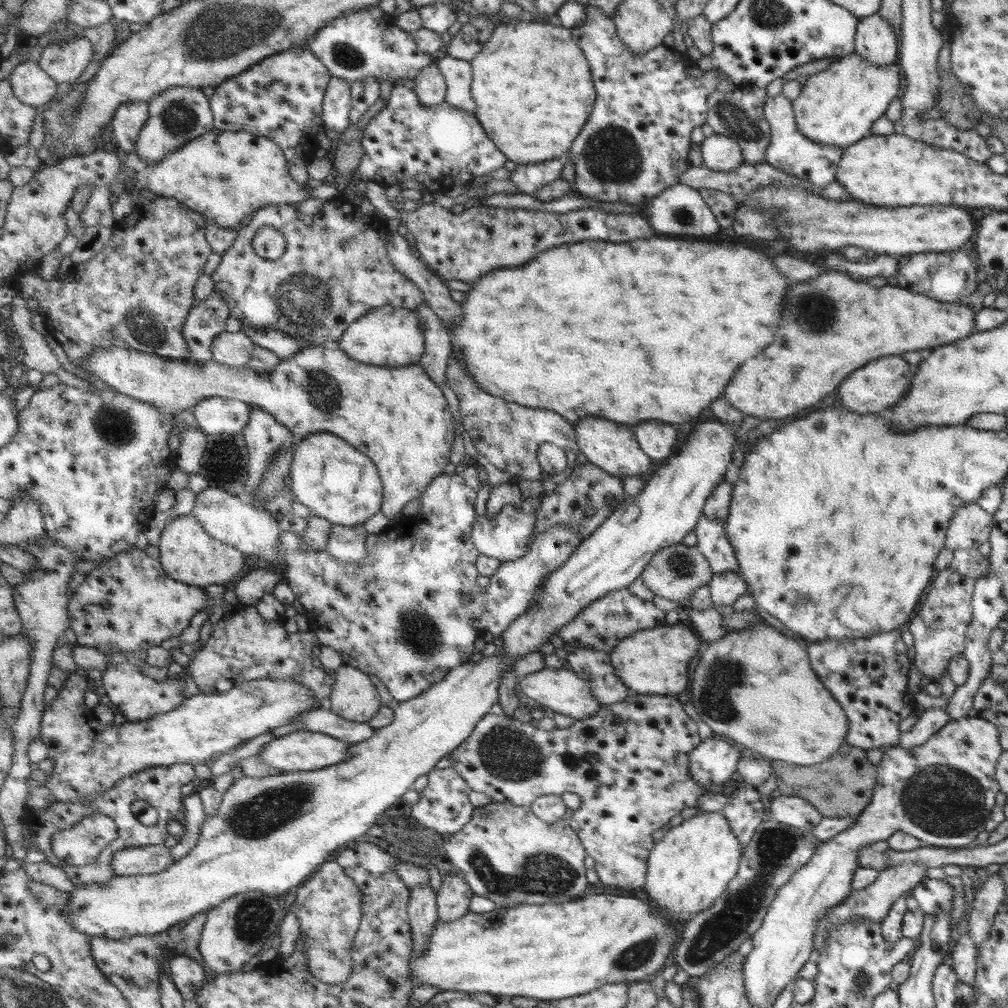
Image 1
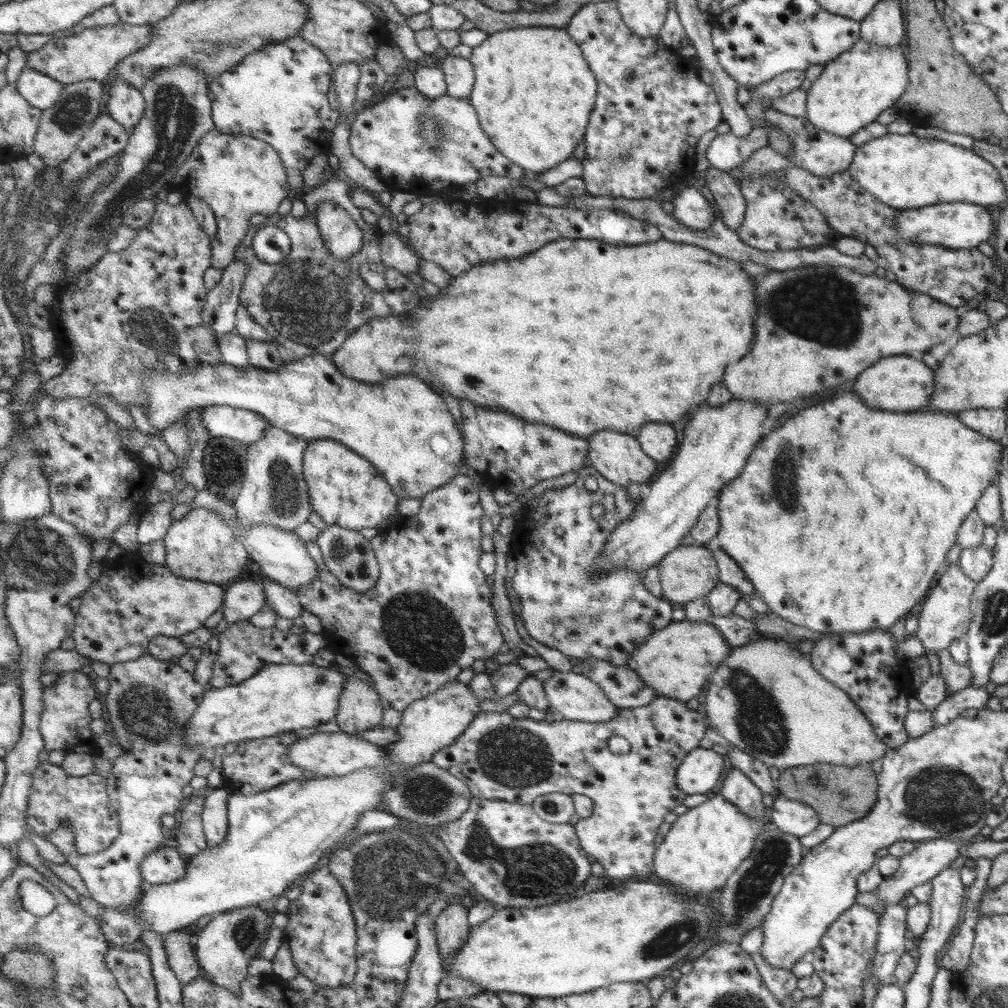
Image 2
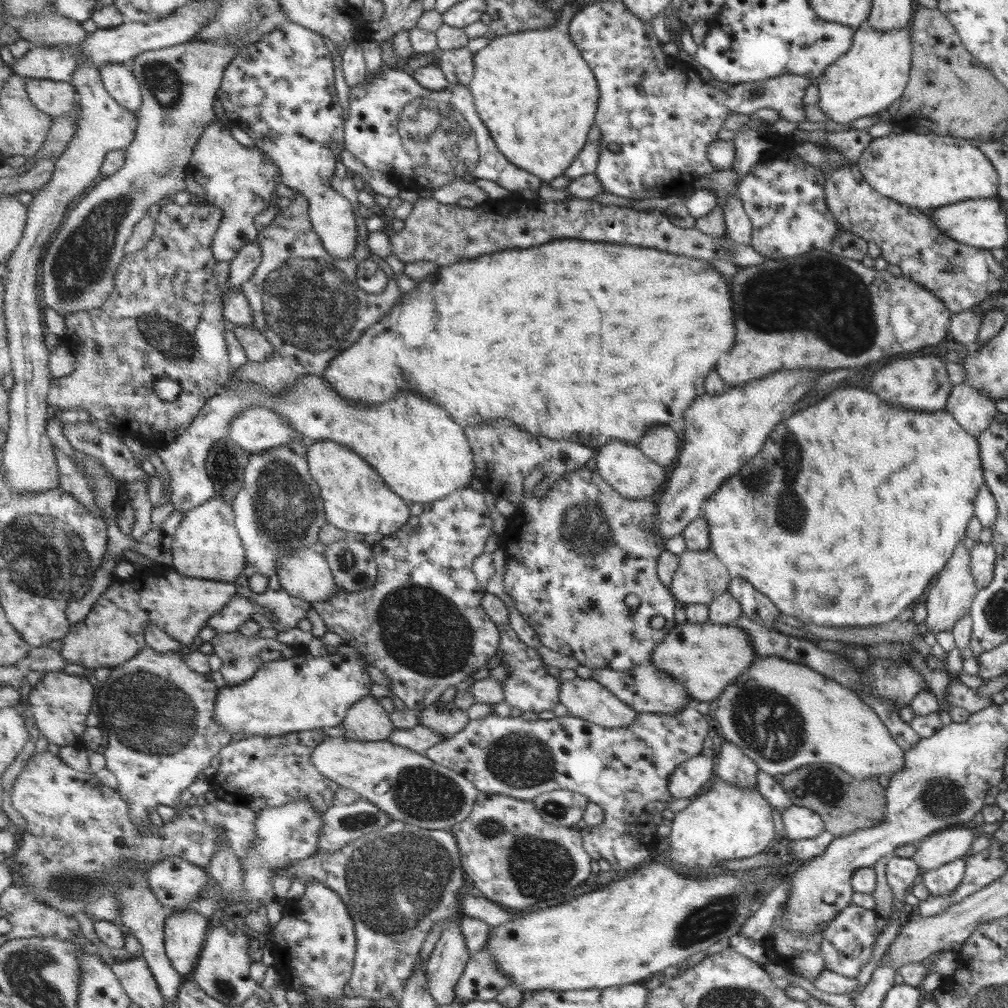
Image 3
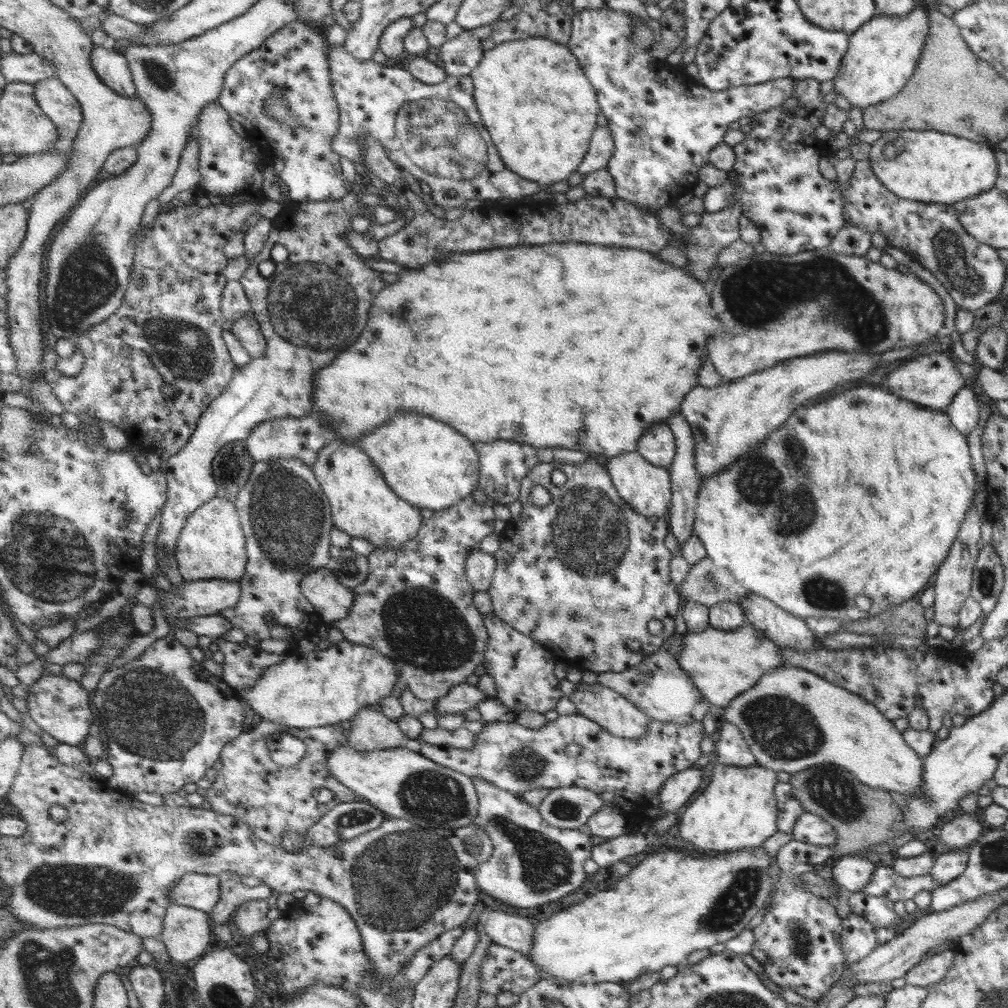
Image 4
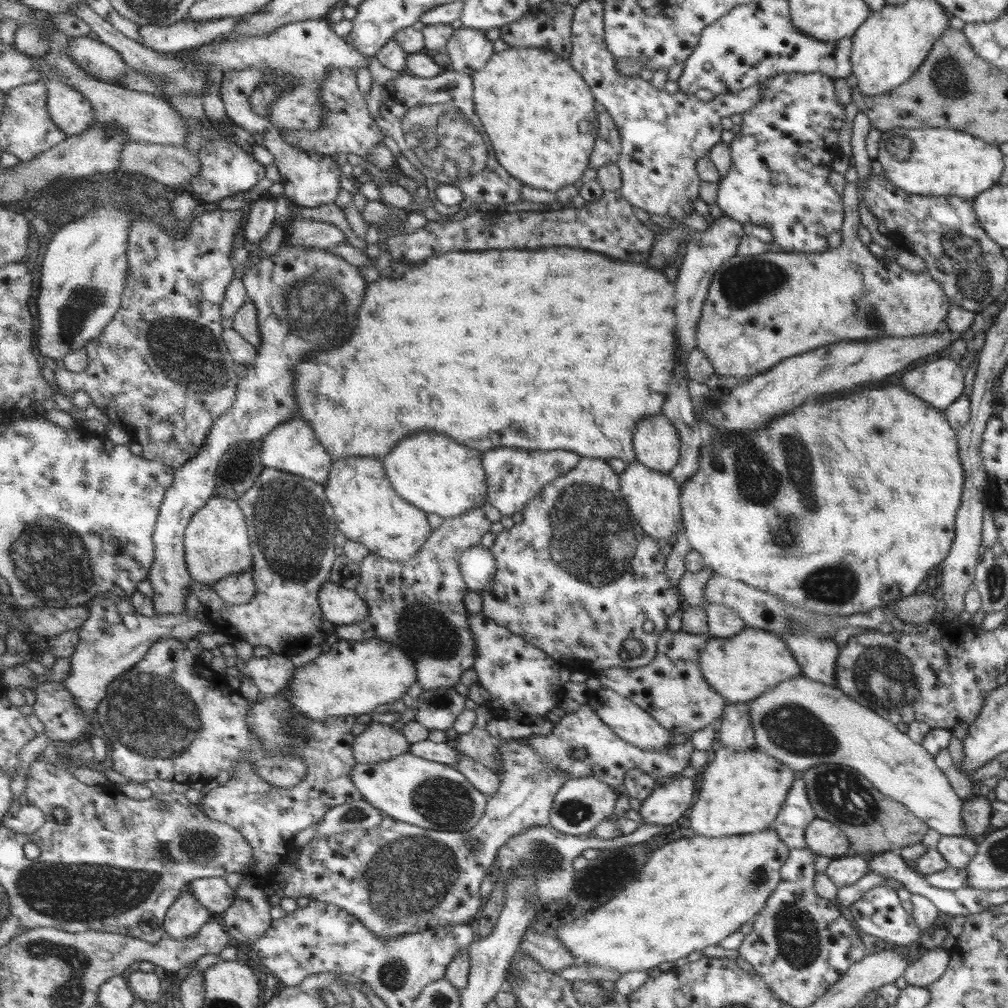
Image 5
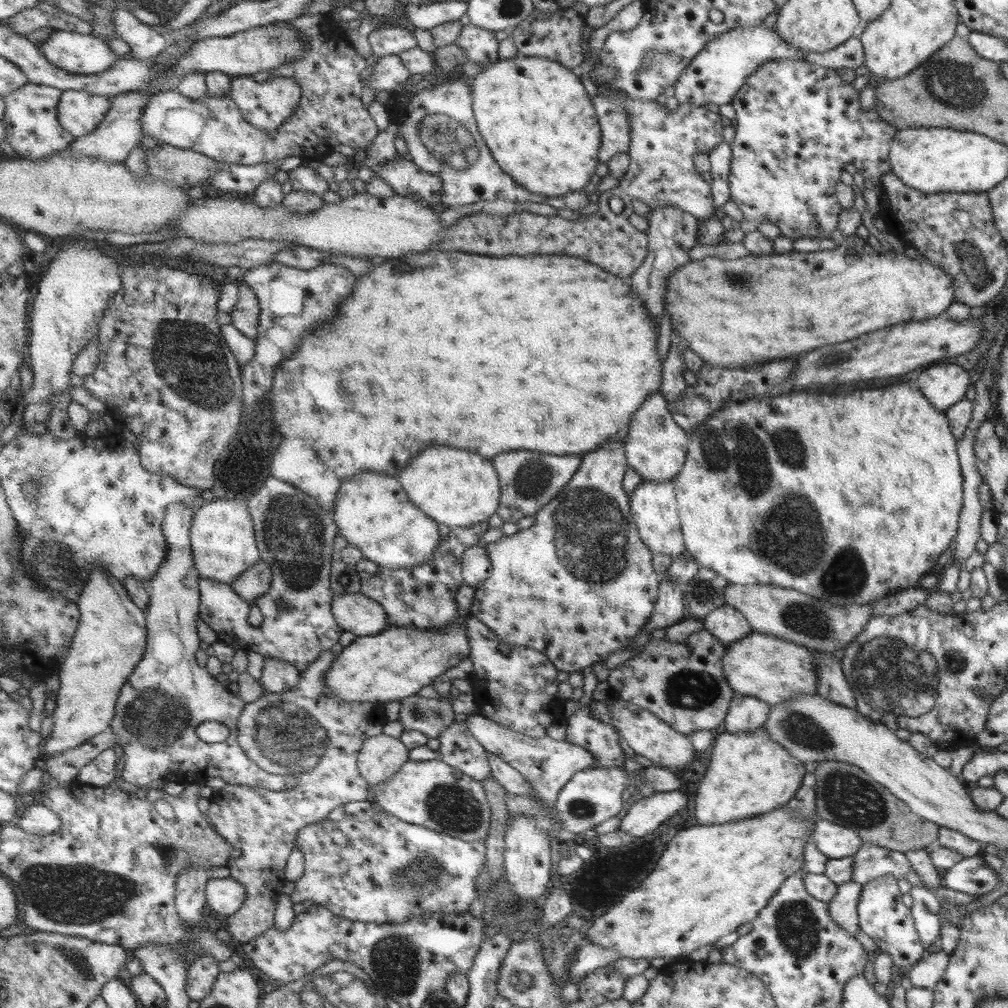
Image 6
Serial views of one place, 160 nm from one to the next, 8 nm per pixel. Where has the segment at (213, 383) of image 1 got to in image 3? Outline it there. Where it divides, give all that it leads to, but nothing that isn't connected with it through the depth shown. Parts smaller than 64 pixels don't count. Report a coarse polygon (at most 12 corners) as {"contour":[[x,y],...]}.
{"contour":[[323,376],[277,397],[277,412],[309,443],[353,449],[408,503],[469,486],[465,429],[421,394],[367,407]]}

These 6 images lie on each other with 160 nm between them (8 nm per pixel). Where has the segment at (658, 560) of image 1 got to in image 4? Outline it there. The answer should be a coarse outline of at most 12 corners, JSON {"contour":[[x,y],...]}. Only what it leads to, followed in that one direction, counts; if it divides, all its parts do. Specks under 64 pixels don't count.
{"contour":[[703,557],[680,587],[685,602],[740,604],[748,590]]}

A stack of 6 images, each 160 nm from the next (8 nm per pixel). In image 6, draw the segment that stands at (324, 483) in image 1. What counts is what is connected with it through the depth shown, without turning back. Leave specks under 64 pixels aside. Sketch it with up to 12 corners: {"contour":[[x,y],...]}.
{"contour":[[399,478],[342,480],[340,535],[387,568],[434,559],[438,522]]}

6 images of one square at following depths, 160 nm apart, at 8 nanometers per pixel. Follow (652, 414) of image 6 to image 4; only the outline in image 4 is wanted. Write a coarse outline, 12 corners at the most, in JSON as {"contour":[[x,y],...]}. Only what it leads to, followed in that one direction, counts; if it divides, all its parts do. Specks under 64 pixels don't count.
{"contour":[[657,423],[640,438],[638,452],[669,469],[677,456],[669,425]]}

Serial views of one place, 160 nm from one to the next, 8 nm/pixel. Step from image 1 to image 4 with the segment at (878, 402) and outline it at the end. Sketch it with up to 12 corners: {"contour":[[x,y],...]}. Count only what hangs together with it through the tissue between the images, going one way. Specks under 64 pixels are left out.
{"contour":[[925,353],[887,376],[899,399],[943,412],[968,384],[947,353]]}

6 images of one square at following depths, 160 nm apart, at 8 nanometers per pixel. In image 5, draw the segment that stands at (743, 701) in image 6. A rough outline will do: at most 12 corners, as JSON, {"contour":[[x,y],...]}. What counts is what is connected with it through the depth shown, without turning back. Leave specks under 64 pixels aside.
{"contour":[[725,703],[718,742],[733,752],[754,746],[747,703]]}

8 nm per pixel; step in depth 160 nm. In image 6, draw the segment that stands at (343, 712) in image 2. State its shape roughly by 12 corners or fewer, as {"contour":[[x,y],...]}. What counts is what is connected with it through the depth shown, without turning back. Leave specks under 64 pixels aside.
{"contour":[[382,734],[367,739],[358,769],[371,788],[393,778],[410,748]]}

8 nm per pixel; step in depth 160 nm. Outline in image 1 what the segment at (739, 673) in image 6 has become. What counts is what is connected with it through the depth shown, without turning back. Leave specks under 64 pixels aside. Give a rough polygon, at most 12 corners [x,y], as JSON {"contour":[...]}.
{"contour":[[691,624],[637,631],[609,652],[633,692],[678,695],[701,640]]}

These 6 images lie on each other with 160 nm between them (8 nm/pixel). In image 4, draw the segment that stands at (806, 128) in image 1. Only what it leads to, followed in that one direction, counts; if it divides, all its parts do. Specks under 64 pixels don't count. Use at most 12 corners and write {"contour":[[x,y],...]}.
{"contour":[[928,4],[848,36],[831,91],[861,110],[897,94],[928,33]]}

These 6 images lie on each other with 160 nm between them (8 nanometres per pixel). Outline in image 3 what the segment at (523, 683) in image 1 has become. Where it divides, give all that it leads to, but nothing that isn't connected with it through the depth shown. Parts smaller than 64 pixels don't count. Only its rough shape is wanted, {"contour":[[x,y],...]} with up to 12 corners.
{"contour":[[592,678],[562,681],[569,714],[623,728],[640,713]]}

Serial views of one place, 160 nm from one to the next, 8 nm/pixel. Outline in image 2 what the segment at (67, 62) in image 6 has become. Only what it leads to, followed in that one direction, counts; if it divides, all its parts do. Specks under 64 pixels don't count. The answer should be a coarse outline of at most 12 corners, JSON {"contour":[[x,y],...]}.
{"contour":[[117,79],[109,114],[131,134],[146,111],[142,91]]}

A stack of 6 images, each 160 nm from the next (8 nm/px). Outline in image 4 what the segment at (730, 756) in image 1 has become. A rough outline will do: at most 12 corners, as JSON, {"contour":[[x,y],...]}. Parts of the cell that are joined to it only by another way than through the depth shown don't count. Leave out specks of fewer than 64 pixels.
{"contour":[[695,765],[666,780],[660,808],[677,812],[695,796],[701,770]]}

